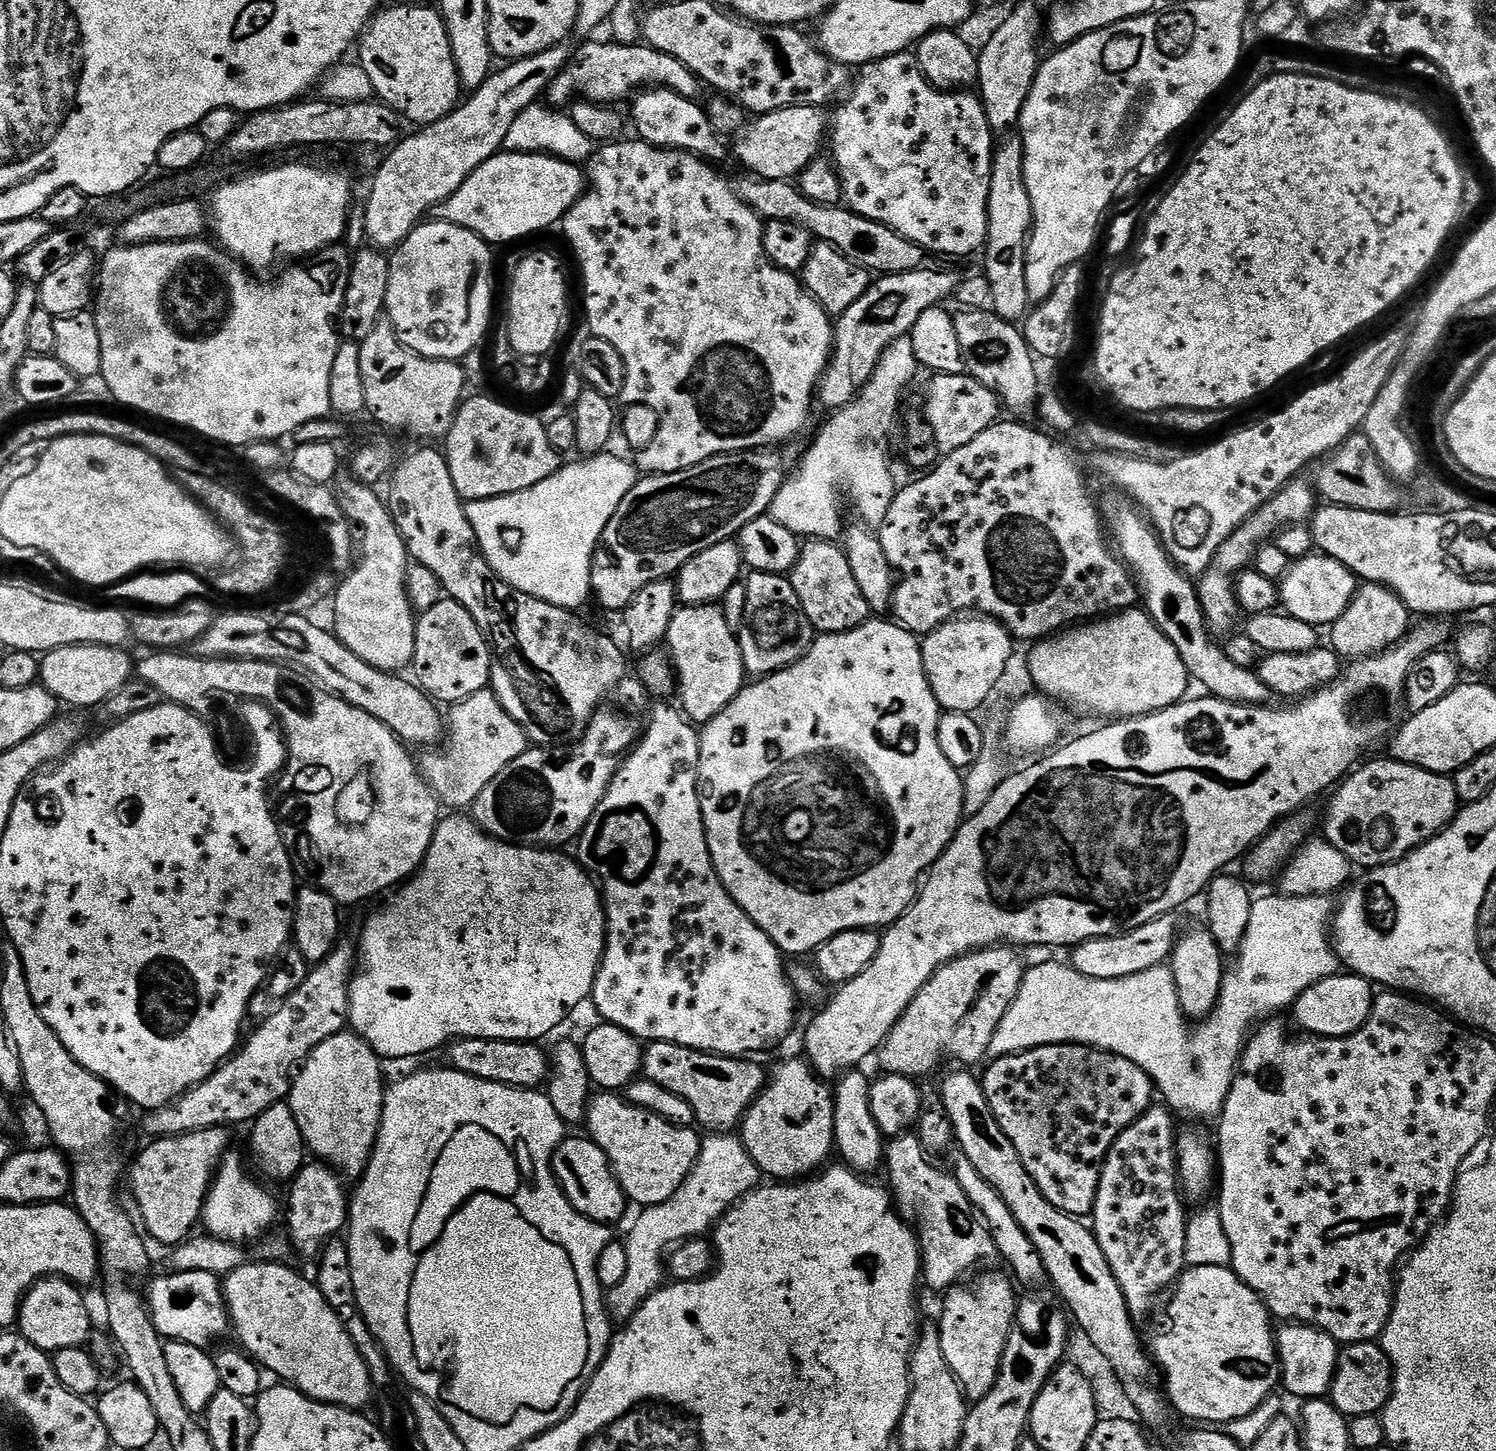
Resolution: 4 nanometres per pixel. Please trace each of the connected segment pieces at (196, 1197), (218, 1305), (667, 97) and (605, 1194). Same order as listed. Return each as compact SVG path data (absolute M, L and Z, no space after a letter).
M227 1127L203 1128L197 1132L184 1132L181 1136L161 1136L151 1141L149 1148L144 1148L126 1172L126 1188L132 1191L136 1204L140 1207L139 1219L144 1219L143 1227L148 1227L147 1235L160 1244L179 1246L193 1235L192 1227L201 1223L204 1214L204 1202L208 1189L212 1187L213 1179L220 1167L224 1153L229 1151Z
M172 1270L169 1276L160 1276L146 1288L146 1303L154 1326L161 1337L181 1340L190 1346L207 1349L219 1336L229 1335L228 1303L224 1300L222 1280L217 1273L190 1270Z
M653 88L641 91L633 102L632 118L639 139L659 148L691 152L714 164L726 161L728 156L730 158L729 149L727 152L721 142L723 139L709 122L707 111L697 101L682 98L677 92L665 88Z
M569 1135L558 1145L552 1156L552 1172L556 1175L556 1181L560 1183L560 1189L566 1194L570 1206L574 1206L578 1214L594 1222L616 1226L623 1218L624 1211L630 1208L630 1201L613 1174L606 1154L587 1135Z

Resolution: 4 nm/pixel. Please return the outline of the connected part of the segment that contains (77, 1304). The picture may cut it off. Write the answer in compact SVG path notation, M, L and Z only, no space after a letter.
M45 1278L37 1280L27 1294L24 1295L24 1301L20 1303L20 1315L18 1317L18 1331L34 1346L38 1346L43 1352L54 1354L58 1350L67 1348L79 1348L89 1343L88 1335L94 1332L90 1316L86 1312L83 1302L84 1293L72 1281L63 1278Z

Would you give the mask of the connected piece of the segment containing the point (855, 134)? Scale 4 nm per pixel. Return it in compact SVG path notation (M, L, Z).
M911 51L899 52L872 64L863 65L855 73L854 83L847 93L848 101L830 116L830 136L832 132L831 163L840 176L840 185L844 191L843 203L857 212L862 218L870 218L874 222L883 222L898 234L902 234L910 242L922 246L929 254L936 252L940 256L968 256L971 252L979 253L988 237L988 199L990 198L990 170L992 169L992 153L994 151L994 133L990 122L986 122L986 110L979 95L968 90L941 90L920 72L915 55Z

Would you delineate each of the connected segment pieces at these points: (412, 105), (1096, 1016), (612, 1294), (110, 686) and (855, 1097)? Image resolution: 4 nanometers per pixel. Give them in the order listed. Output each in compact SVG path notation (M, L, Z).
M420 4L386 8L368 21L358 41L358 63L366 70L373 93L407 123L409 120L415 126L423 126L438 122L462 100L444 18L435 7L423 8Z
M1274 892L1253 899L1246 934L1236 954L1238 963L1233 969L1231 967L1225 971L1215 1010L1195 1027L1194 1035L1188 1030L1188 1019L1178 1002L1177 984L1171 967L1167 965L1151 967L1124 979L1086 978L1065 961L1048 960L1033 967L1031 965L1024 971L1016 1000L994 1030L987 1057L993 1060L1044 1045L1090 1045L1100 1051L1129 1058L1143 1068L1146 1074L1150 1074L1157 1093L1161 1093L1165 1099L1165 1105L1174 1112L1184 1112L1196 1118L1217 1119L1224 1111L1224 1103L1253 1026L1275 1015L1275 1010L1289 1009L1310 986L1339 973L1339 956L1327 932L1335 909L1335 901L1329 895L1288 896Z
M708 1134L701 1139L700 1153L682 1186L674 1190L671 1200L661 1204L645 1207L644 1212L636 1220L636 1225L628 1232L628 1240L624 1244L626 1250L626 1278L618 1282L618 1286L607 1289L608 1312L619 1322L626 1322L646 1302L646 1298L656 1292L666 1280L666 1253L673 1246L683 1244L684 1241L700 1238L704 1231L711 1229L725 1216L753 1188L761 1183L762 1173L760 1167L750 1158L744 1141L736 1134Z
M75 644L65 648L55 648L52 652L43 653L40 662L39 683L44 685L50 694L54 694L61 705L73 704L76 708L92 708L103 705L105 700L114 694L114 690L122 687L126 681L133 679L134 660L127 656L124 648L111 648L110 646L98 646L97 644Z
M849 1070L839 1077L834 1084L834 1134L835 1151L845 1165L853 1172L876 1174L884 1163L886 1137L878 1130L878 1122L874 1122L874 1114L870 1114L870 1090L872 1080L864 1070Z

